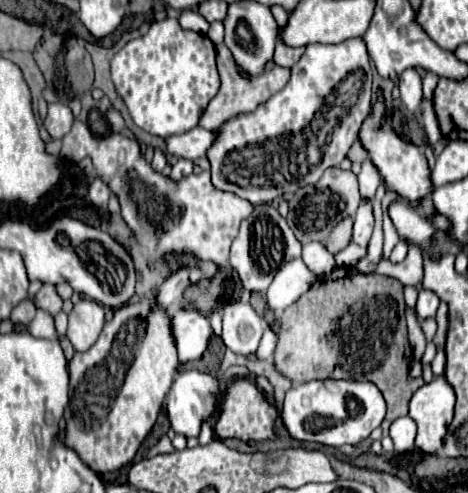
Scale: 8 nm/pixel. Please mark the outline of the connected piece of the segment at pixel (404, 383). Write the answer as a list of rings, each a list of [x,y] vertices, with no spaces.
[[[336,267],[330,275],[318,277],[316,283],[294,305],[290,305],[280,317],[278,347],[274,363],[294,383],[306,383],[314,379],[344,379],[344,381],[372,381],[384,395],[388,411],[384,427],[408,413],[408,403],[414,391],[422,383],[408,383],[408,371],[412,363],[412,349],[406,333],[404,319],[404,295],[402,283],[386,275],[362,275],[356,269]]]

